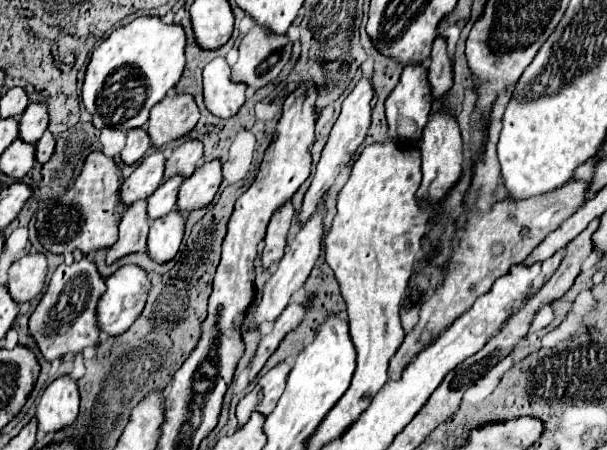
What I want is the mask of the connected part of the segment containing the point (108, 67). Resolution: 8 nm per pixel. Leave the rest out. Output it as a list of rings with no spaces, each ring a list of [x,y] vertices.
[[[141,16],[117,28],[93,52],[81,86],[81,102],[93,114],[97,130],[109,126],[123,132],[143,128],[149,110],[179,82],[185,66],[185,32],[181,26],[163,24],[157,16]]]

